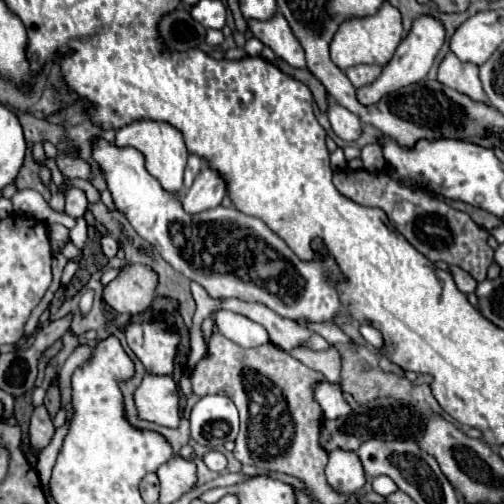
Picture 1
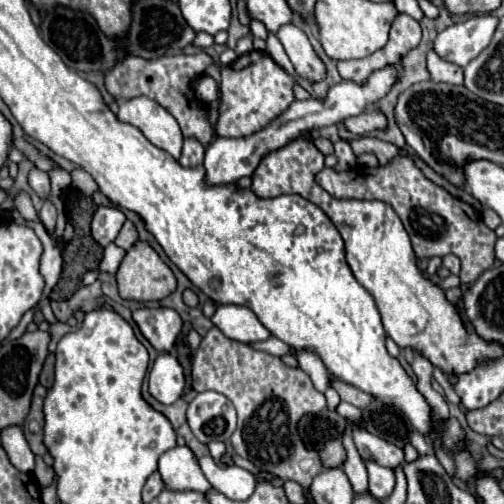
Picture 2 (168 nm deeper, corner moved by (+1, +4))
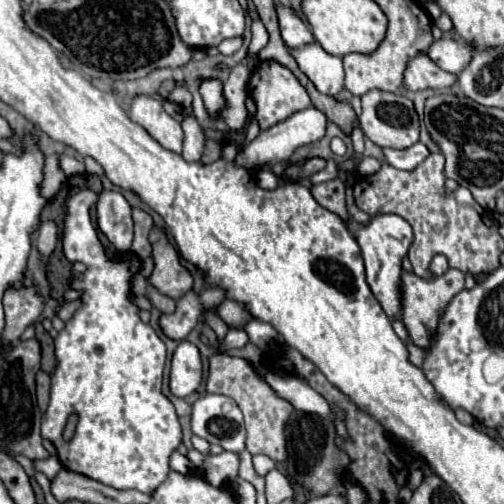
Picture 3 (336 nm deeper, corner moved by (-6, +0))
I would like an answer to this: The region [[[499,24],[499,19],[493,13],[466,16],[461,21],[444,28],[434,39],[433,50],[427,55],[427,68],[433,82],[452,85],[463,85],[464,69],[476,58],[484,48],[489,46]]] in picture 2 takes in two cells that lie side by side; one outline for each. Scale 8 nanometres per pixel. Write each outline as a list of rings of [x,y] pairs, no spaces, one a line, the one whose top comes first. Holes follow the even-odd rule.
[[[493,13],[466,16],[444,28],[434,39],[434,51],[445,61],[466,66],[489,46],[499,24]]]
[[[434,49],[428,52],[427,68],[433,82],[463,85],[464,69],[452,62],[445,61],[436,54]]]

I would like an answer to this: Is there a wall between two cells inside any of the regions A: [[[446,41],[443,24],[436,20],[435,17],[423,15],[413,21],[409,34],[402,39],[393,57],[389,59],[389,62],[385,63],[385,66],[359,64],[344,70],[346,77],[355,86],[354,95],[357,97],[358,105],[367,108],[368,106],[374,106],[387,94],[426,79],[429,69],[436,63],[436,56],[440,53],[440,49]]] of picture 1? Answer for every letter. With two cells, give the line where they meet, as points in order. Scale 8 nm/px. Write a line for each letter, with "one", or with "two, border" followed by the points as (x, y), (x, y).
A: two, border (382, 67), (372, 82), (355, 88)

